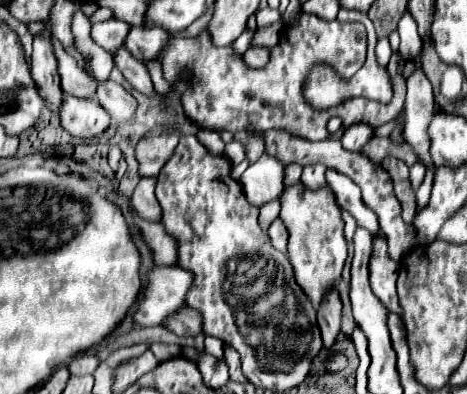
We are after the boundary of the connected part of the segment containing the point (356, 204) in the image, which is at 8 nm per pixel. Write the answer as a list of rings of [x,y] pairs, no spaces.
[[[327,169],[325,175],[327,175],[327,185],[333,189],[333,193],[337,197],[337,203],[355,217],[359,227],[365,227],[377,235],[379,233],[377,217],[375,217],[375,213],[371,213],[371,209],[367,209],[367,205],[363,205],[359,187],[349,177],[343,177],[343,173],[339,173],[335,169]]]

